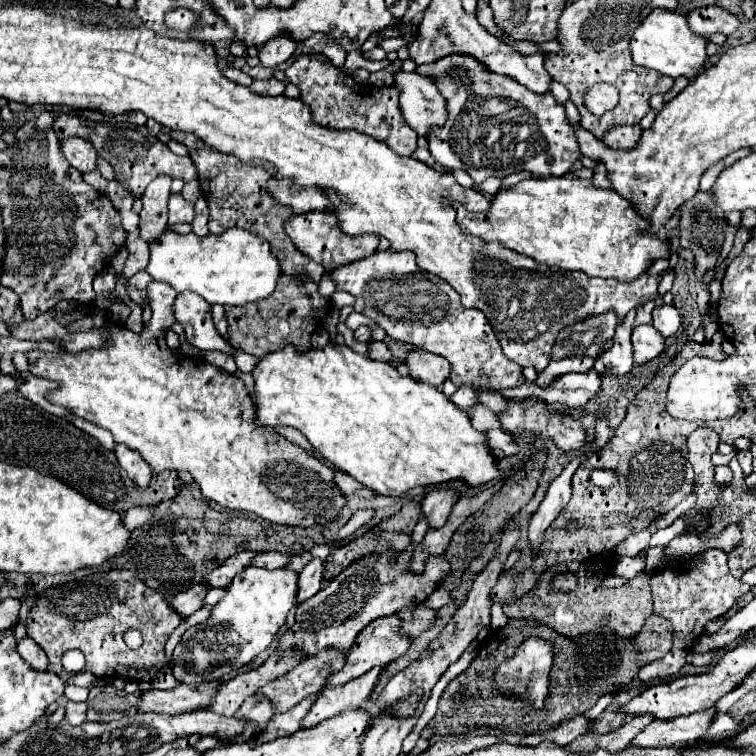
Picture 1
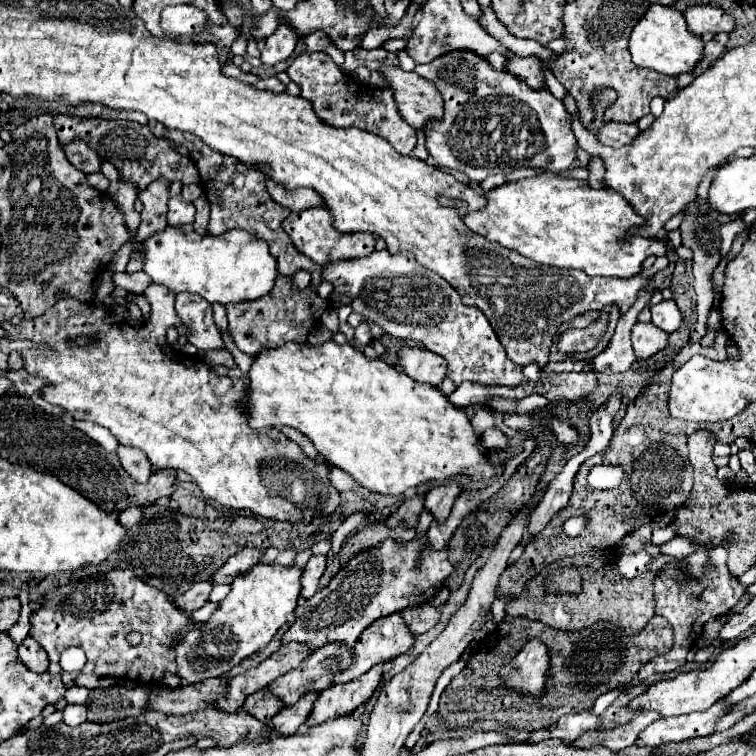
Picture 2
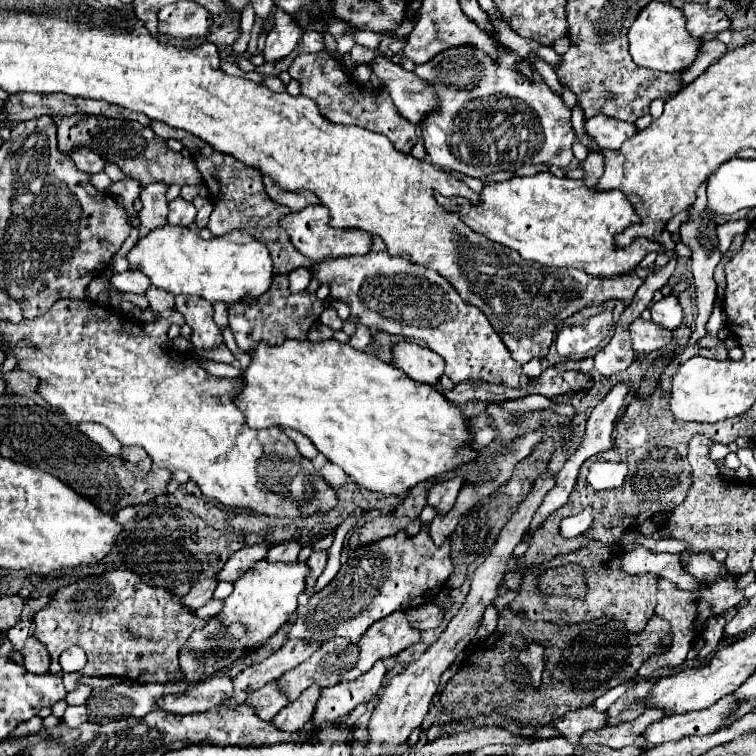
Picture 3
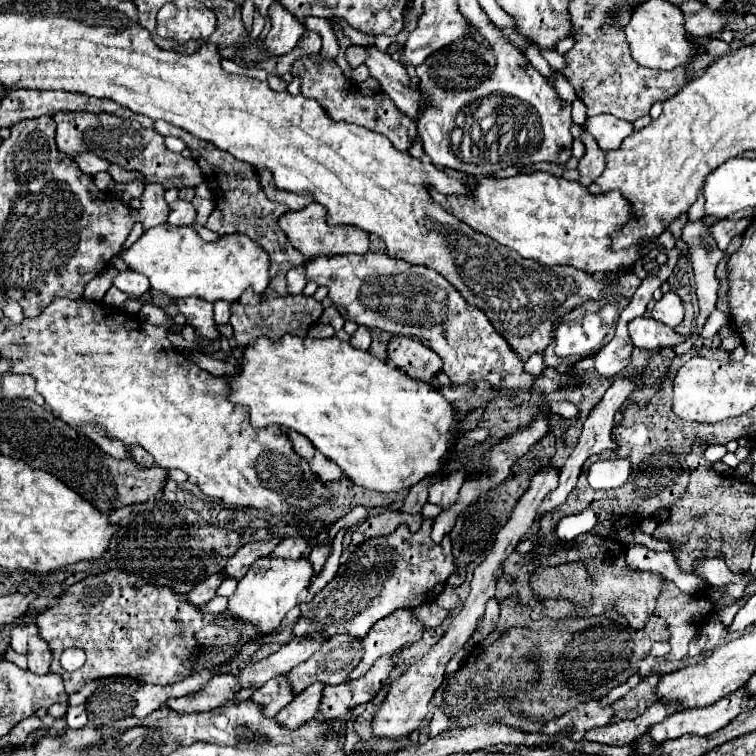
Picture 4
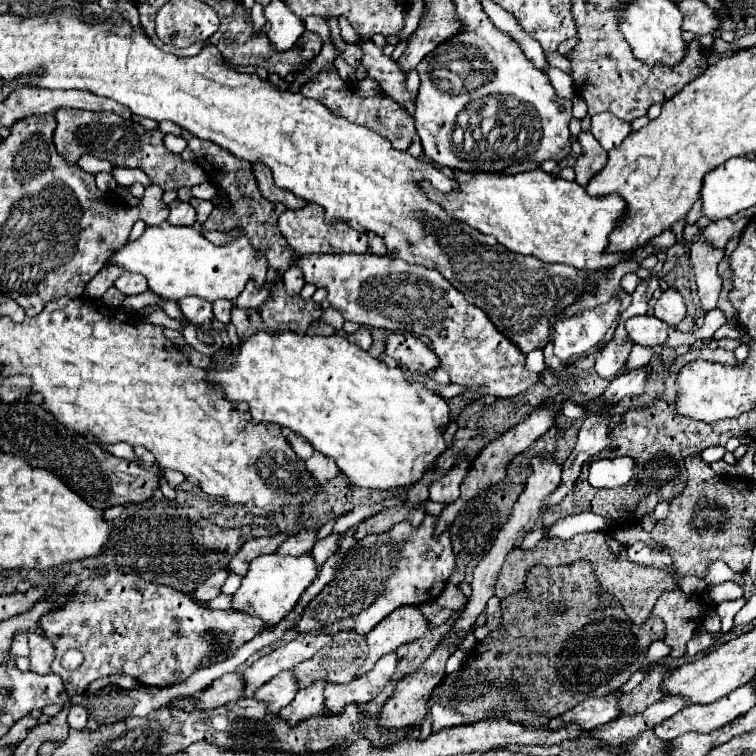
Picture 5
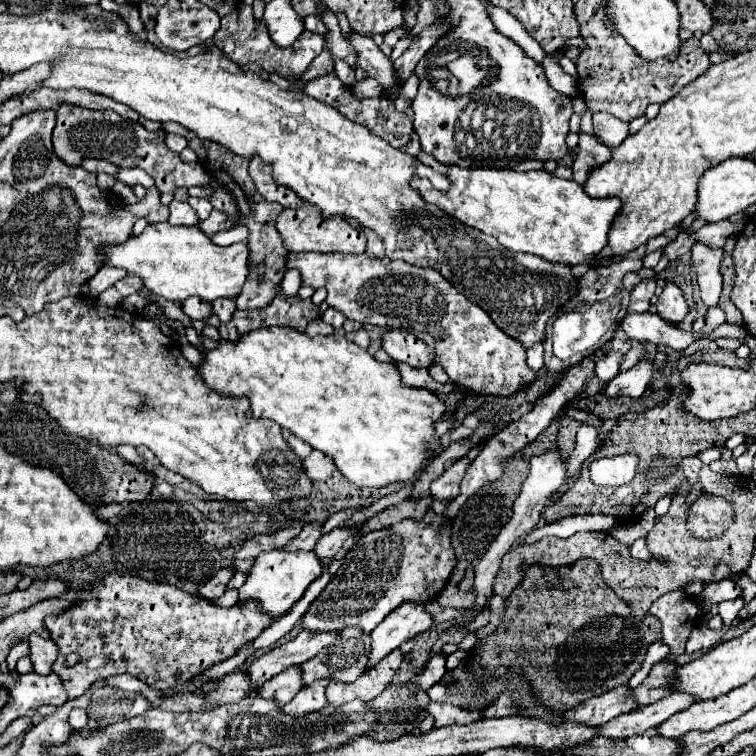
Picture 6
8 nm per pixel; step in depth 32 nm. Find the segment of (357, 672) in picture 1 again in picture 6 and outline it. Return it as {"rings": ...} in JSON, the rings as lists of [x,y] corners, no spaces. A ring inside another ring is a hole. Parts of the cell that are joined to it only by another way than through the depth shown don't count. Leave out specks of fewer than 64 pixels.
{"rings":[[[402,604],[396,612],[388,614],[388,620],[382,620],[370,632],[370,658],[366,670],[370,670],[378,660],[396,650],[402,642],[412,640],[432,626],[432,616],[424,610],[424,604]]]}

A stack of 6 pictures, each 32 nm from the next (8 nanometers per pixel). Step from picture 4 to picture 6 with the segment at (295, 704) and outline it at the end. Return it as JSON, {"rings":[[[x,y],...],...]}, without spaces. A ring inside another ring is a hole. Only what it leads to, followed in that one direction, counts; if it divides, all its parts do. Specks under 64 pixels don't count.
{"rings":[[[318,680],[302,688],[292,700],[292,712],[300,716],[310,712],[320,712],[320,708],[326,706],[326,696],[324,696],[326,686],[328,686],[328,680]]]}

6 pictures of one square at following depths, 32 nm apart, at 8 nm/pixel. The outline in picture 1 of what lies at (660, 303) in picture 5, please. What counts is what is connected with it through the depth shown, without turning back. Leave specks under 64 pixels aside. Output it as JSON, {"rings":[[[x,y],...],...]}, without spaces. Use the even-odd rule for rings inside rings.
{"rings":[[[664,304],[662,308],[654,308],[652,312],[652,326],[664,336],[664,338],[670,338],[678,332],[680,328],[680,314],[674,306],[668,306]]]}

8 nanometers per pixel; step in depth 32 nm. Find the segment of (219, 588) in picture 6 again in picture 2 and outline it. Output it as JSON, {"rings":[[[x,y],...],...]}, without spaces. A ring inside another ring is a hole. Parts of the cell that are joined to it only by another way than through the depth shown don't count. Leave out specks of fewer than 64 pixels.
{"rings":[[[204,580],[204,582],[196,582],[188,592],[176,596],[174,604],[184,612],[184,614],[192,614],[194,610],[202,608],[208,594],[210,594],[210,588],[212,588],[212,582],[210,580]]]}

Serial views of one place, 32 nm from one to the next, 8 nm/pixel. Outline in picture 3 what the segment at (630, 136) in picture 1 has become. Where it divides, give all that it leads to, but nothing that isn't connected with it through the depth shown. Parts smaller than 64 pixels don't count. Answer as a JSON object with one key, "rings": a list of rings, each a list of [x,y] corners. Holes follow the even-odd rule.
{"rings":[[[598,114],[586,122],[586,132],[602,148],[620,148],[630,136],[636,134],[636,126],[628,122],[618,122],[604,114]]]}

